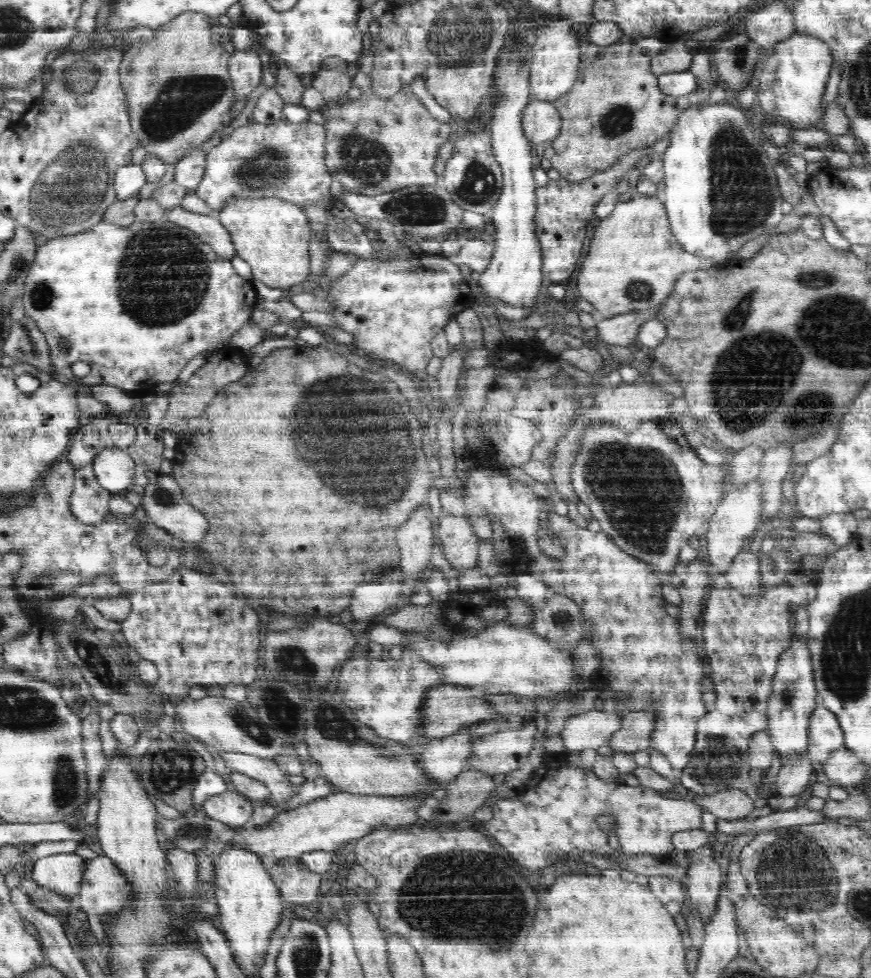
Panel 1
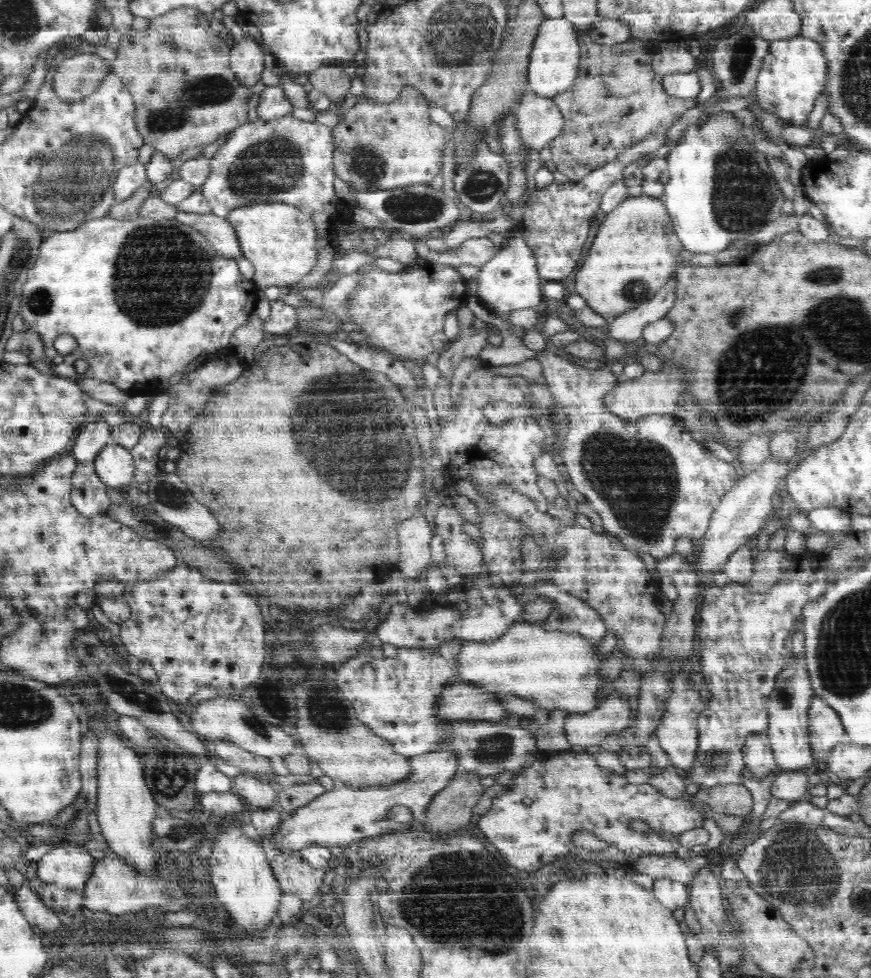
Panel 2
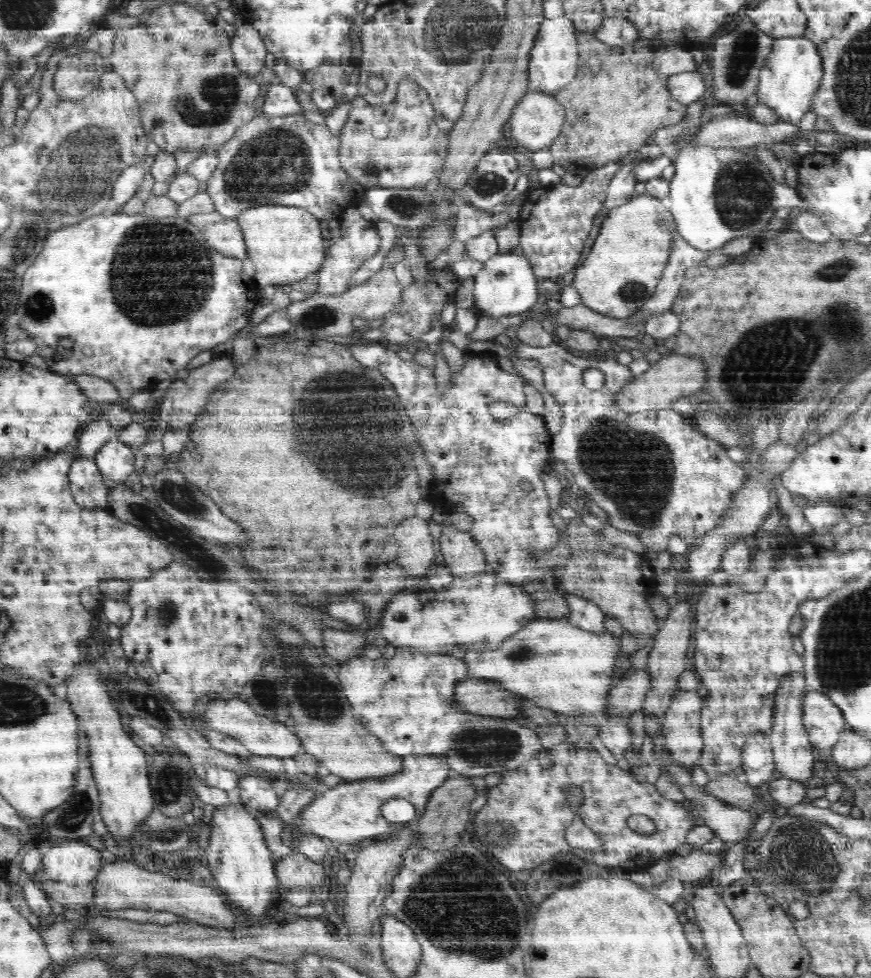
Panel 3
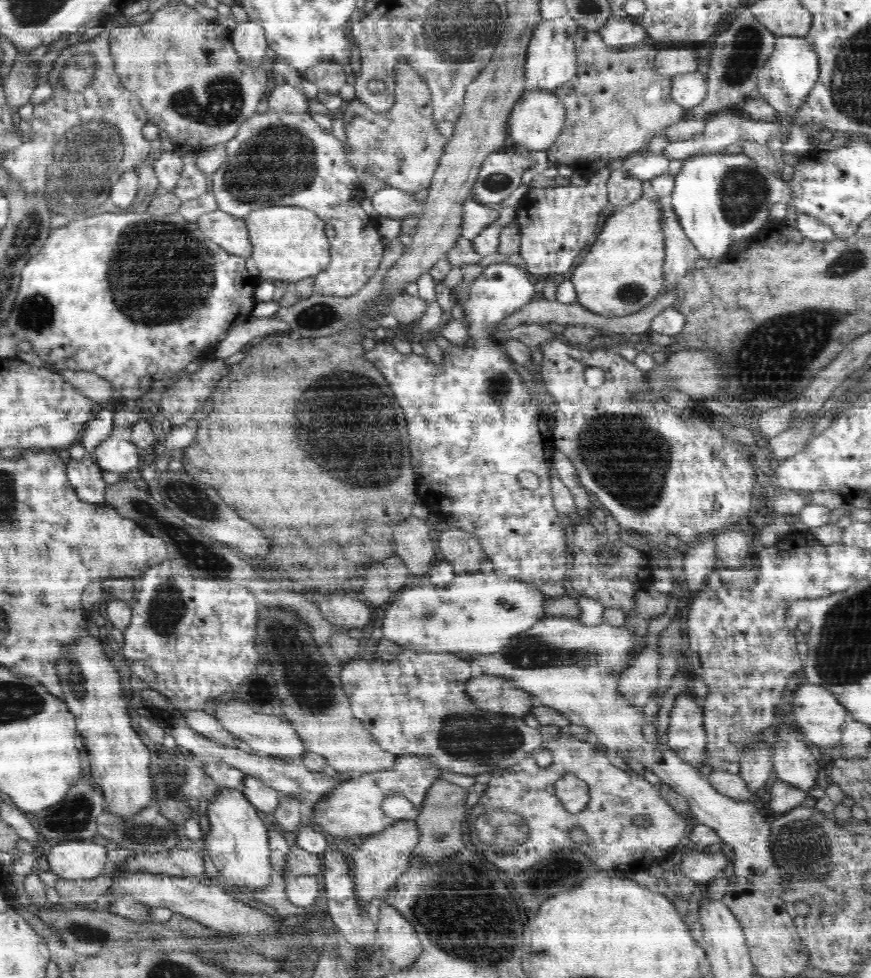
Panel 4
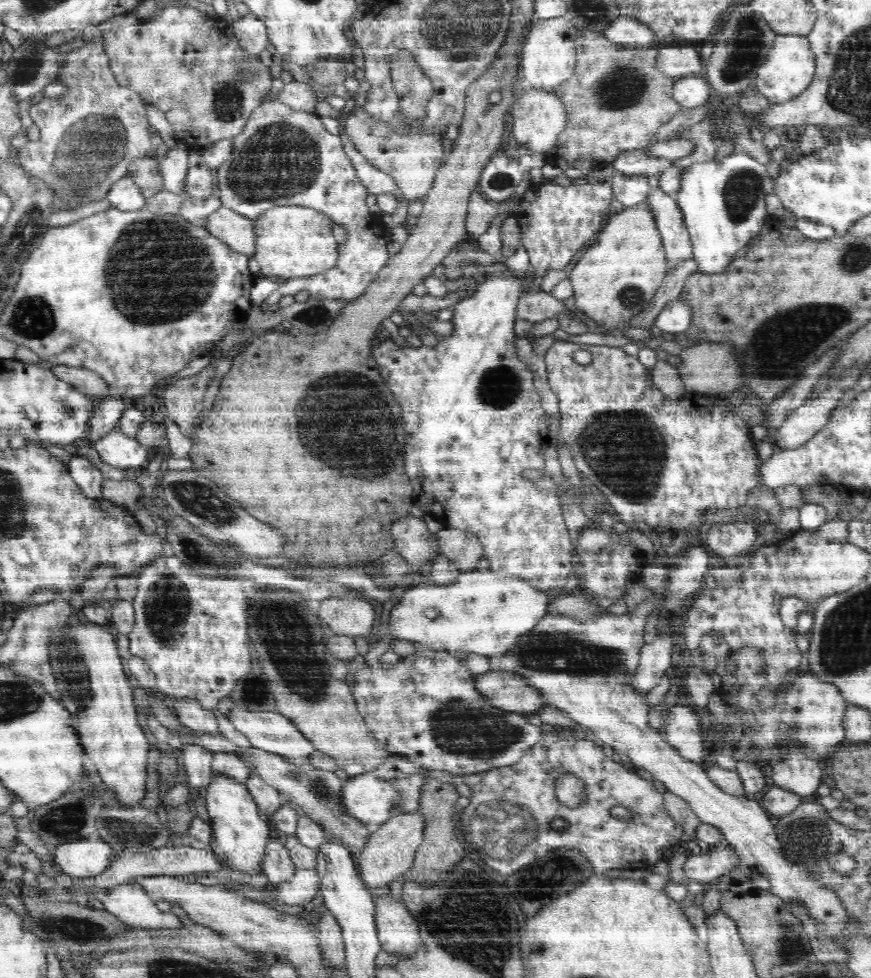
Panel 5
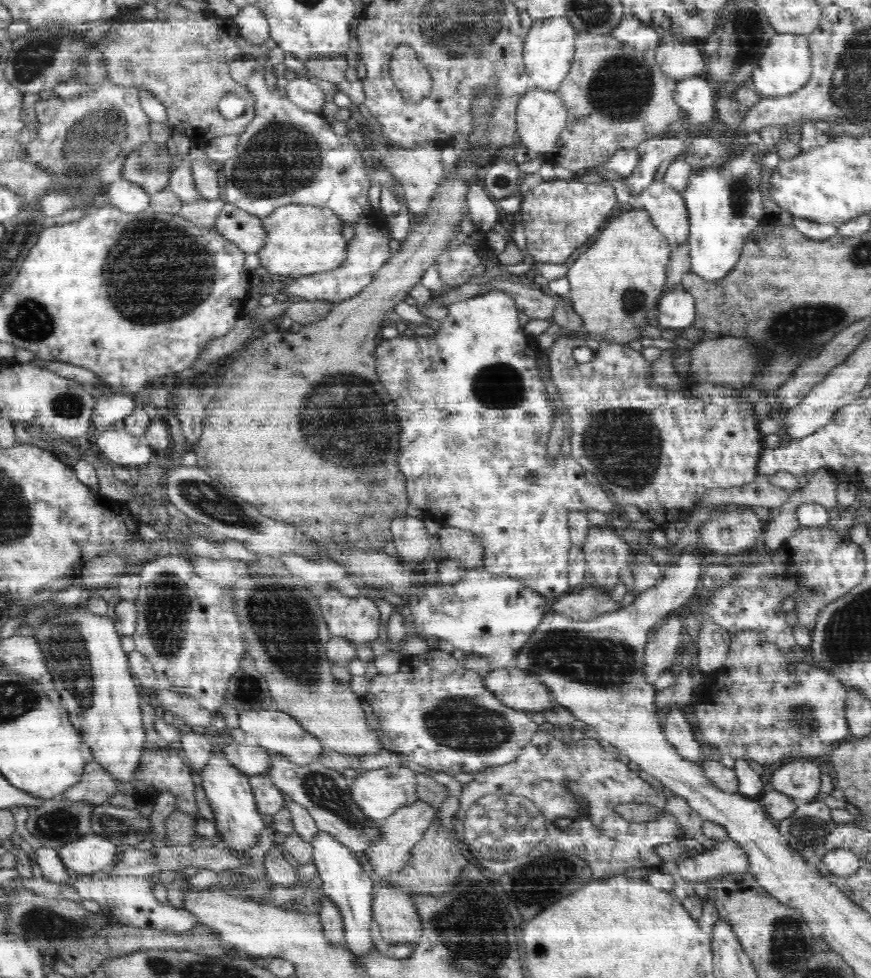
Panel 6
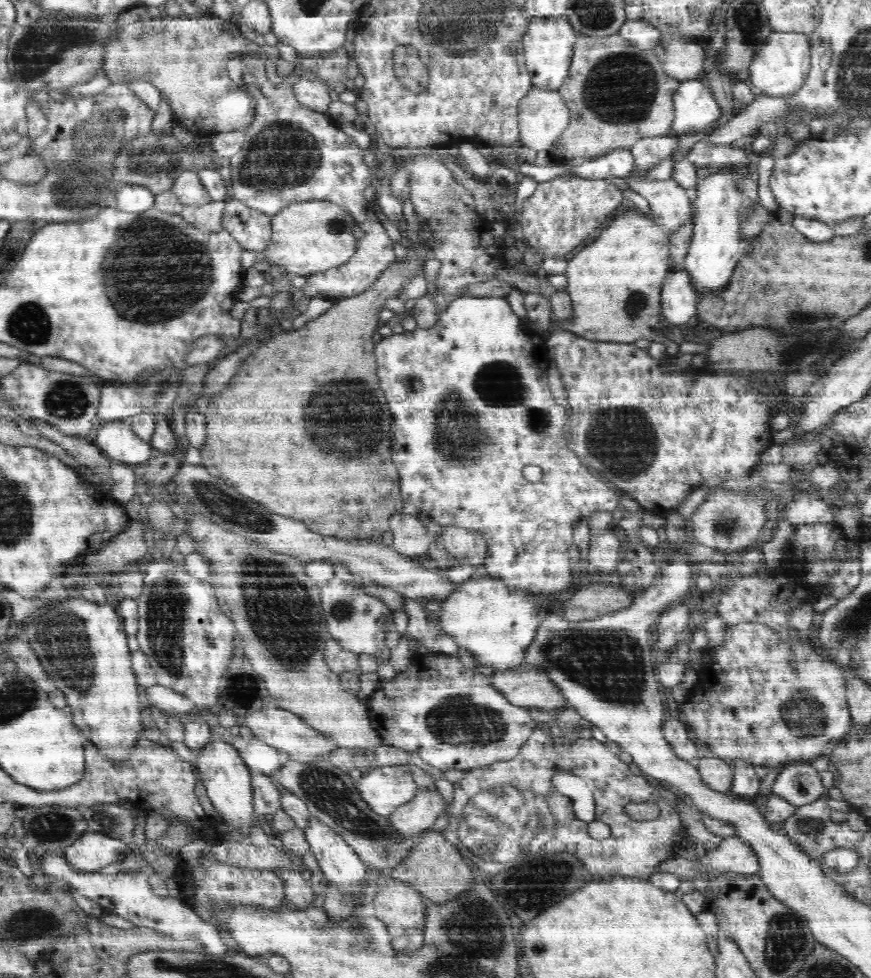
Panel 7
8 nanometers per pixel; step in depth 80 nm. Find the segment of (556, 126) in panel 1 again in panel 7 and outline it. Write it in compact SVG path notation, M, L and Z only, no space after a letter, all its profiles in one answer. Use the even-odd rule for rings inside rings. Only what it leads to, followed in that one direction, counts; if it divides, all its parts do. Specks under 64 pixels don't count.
M533 87L519 105L519 138L534 151L551 151L570 124L570 110L558 90Z

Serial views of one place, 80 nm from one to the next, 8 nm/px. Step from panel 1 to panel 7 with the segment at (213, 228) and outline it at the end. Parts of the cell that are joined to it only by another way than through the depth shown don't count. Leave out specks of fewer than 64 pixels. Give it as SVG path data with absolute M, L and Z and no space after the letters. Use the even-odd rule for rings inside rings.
M236 199L224 203L222 229L234 237L243 250L264 251L271 243L273 215L254 210Z

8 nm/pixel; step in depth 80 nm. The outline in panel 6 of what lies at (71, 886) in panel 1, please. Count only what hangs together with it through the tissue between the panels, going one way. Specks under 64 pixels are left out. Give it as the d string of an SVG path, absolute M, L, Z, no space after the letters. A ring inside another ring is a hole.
M94 832L60 848L61 861L70 873L92 875L109 869L115 862L117 846Z

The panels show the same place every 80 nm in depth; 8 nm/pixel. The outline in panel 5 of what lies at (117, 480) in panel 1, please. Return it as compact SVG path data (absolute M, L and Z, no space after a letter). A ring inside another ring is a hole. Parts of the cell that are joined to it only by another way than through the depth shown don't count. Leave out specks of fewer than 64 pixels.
M116 425L106 436L95 442L95 449L102 462L114 468L142 469L153 457L151 448L142 446L138 439L119 431Z

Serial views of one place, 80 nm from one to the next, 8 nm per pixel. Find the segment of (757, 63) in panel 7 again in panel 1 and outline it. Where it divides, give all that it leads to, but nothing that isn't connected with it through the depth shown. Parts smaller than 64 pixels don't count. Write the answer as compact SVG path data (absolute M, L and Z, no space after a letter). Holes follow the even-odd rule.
M794 33L771 47L759 74L760 85L756 91L759 111L766 117L784 118L796 129L815 127L824 128L827 108L822 106L822 98L830 80L833 67L832 53L826 42L808 34Z

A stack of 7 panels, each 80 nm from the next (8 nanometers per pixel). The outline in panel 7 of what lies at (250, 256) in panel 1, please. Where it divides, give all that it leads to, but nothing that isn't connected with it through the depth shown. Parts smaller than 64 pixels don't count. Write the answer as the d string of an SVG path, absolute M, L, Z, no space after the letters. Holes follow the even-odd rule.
M310 200L304 202L293 202L285 209L279 210L273 215L270 222L272 230L271 243L265 248L266 262L271 266L279 266L291 276L307 276L324 272L330 268L342 266L351 259L356 250L356 239L353 236L354 228L357 228L356 219L341 206L326 200Z

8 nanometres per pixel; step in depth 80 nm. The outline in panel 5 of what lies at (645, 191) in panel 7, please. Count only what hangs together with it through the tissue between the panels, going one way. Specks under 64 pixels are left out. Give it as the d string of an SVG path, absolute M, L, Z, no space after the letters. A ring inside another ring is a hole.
M657 186L657 189L647 196L646 203L654 215L659 234L664 240L669 268L678 266L684 260L690 260L692 243L674 194L662 192Z

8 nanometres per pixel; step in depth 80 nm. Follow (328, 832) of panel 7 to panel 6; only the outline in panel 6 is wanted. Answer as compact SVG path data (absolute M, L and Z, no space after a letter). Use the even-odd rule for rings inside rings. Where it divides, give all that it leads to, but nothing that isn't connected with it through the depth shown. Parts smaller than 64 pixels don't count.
M320 831L311 845L313 862L322 880L324 898L329 898L330 902L336 904L342 915L345 946L354 956L370 954L377 944L372 916L372 900L376 888L374 881L364 871L363 864L356 860L356 855L352 853L351 848L338 842L335 836Z

